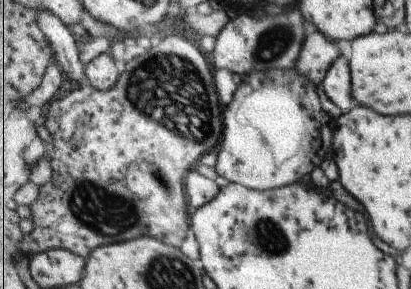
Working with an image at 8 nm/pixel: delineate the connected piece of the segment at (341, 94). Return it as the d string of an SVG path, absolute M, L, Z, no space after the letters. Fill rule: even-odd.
M339 56L328 71L322 85L324 93L343 113L351 111L353 105L352 96L352 69L350 61Z

